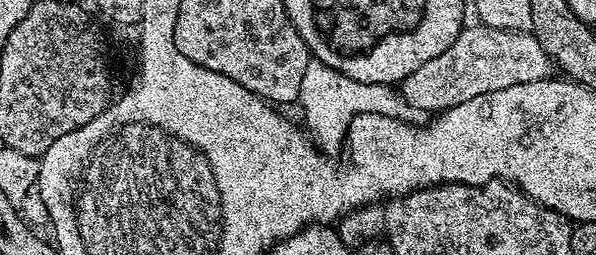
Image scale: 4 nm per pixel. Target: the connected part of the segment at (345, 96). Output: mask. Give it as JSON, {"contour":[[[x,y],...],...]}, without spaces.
{"contour":[[[310,58],[307,73],[303,73],[299,108],[305,114],[304,126],[314,147],[326,156],[333,157],[337,150],[342,150],[347,139],[351,121],[363,113],[379,113],[406,121],[412,120],[415,111],[392,86],[384,83],[360,83],[351,81],[343,73],[323,65],[318,59]]]}

